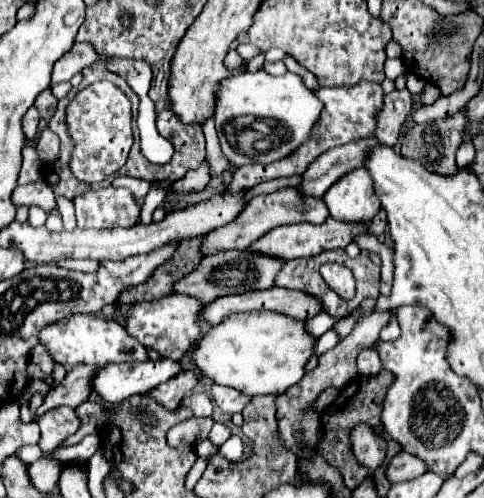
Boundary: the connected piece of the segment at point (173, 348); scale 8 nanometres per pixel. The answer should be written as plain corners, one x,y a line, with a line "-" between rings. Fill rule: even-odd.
169,294
153,302
135,302
125,318
125,328
145,348
153,348
169,360
181,360
181,356
201,340
201,328
197,322
201,306
203,304
199,304
199,300
179,294

